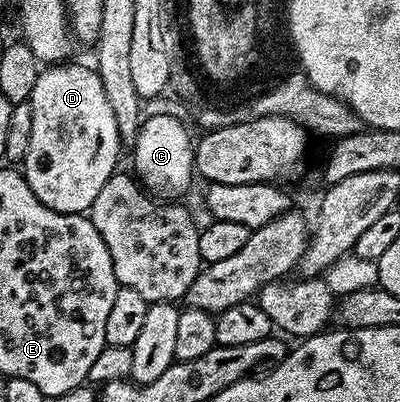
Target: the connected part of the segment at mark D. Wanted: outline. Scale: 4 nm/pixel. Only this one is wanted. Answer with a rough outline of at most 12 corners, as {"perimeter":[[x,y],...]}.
{"perimeter":[[41,68],[30,191],[91,210],[122,142],[95,68]]}

